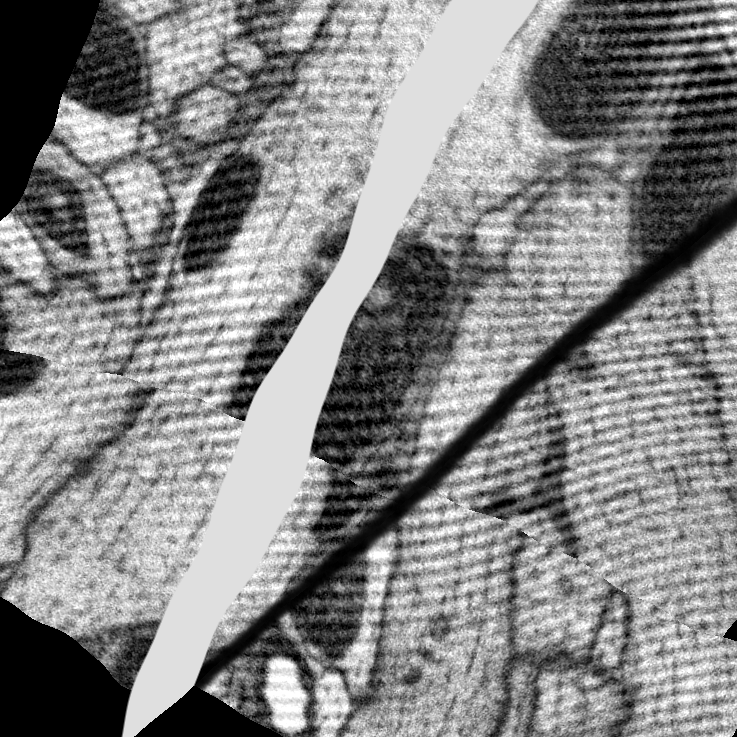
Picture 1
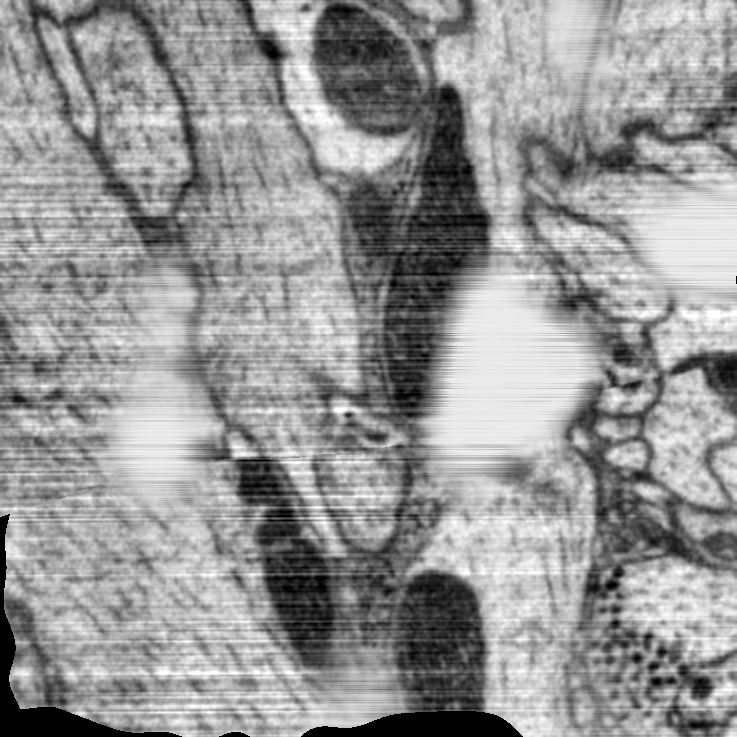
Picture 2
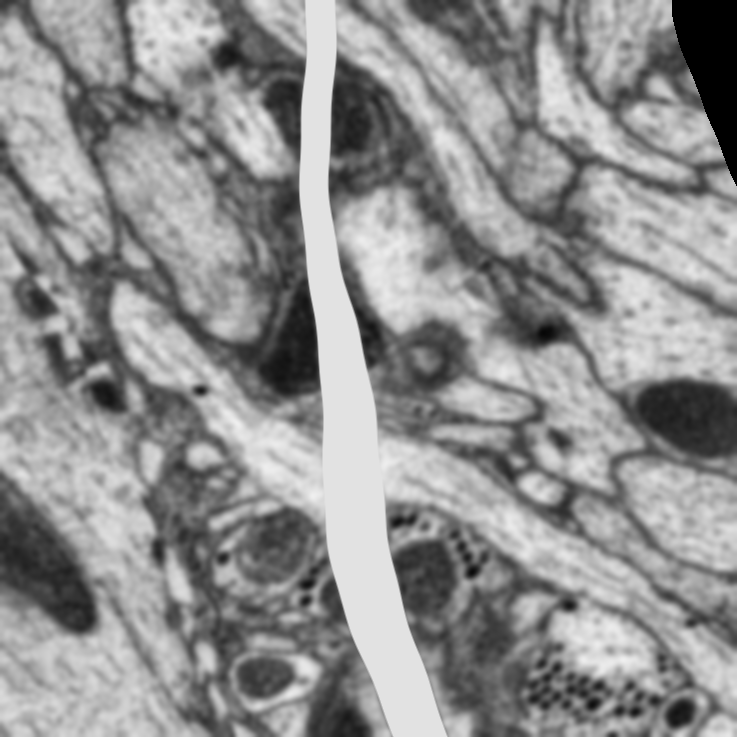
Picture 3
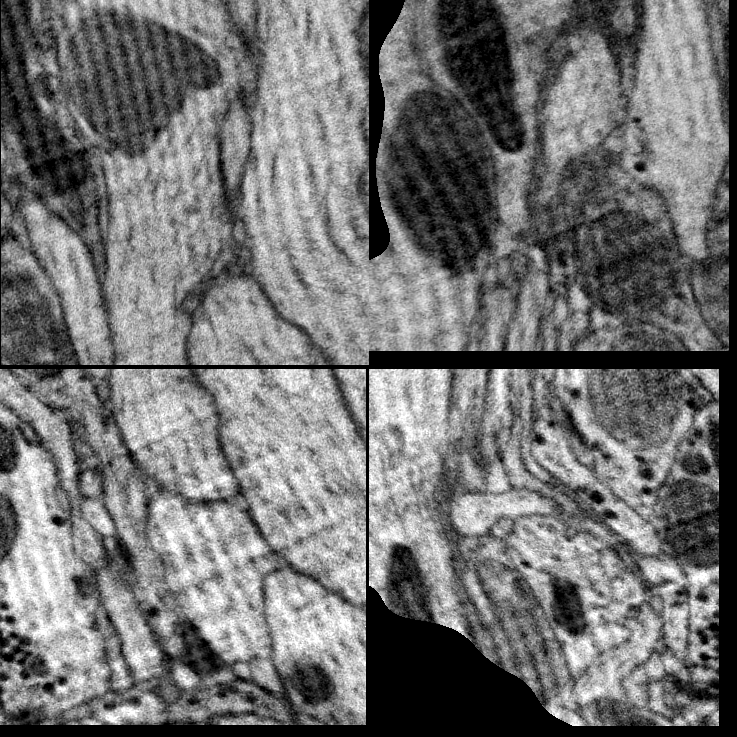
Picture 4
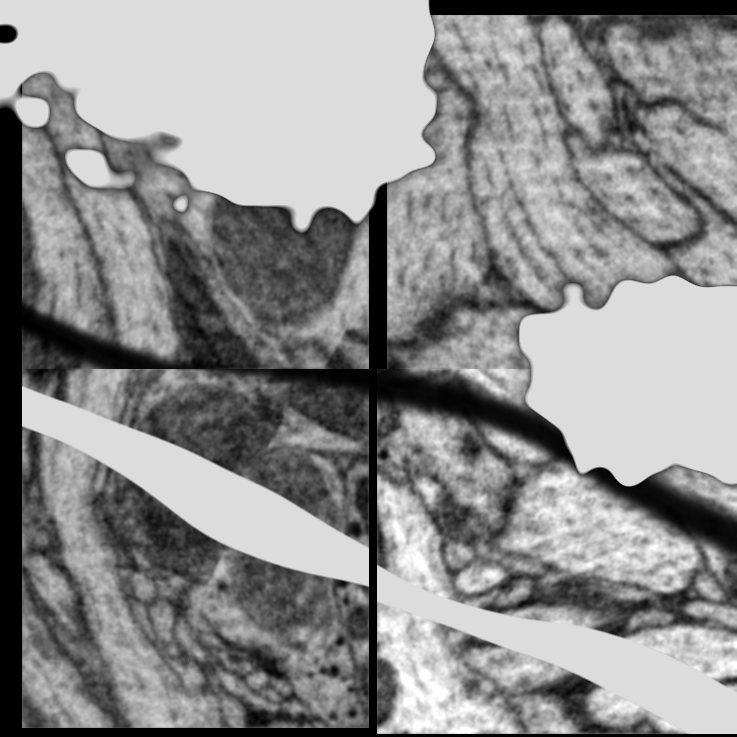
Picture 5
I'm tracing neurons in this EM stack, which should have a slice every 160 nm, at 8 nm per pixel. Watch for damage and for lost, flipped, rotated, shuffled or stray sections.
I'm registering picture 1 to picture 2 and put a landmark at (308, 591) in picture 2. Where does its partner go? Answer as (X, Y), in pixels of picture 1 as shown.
(689, 201)

